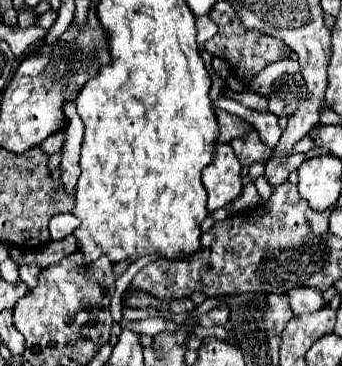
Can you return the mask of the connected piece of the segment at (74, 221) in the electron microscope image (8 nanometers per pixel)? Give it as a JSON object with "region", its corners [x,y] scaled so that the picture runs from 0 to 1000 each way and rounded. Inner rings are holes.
{"region":[[[167,585],[149,596],[143,607],[143,634],[149,634],[149,656],[178,656],[202,639],[213,639],[231,623],[231,596],[219,596],[213,585]]]}

